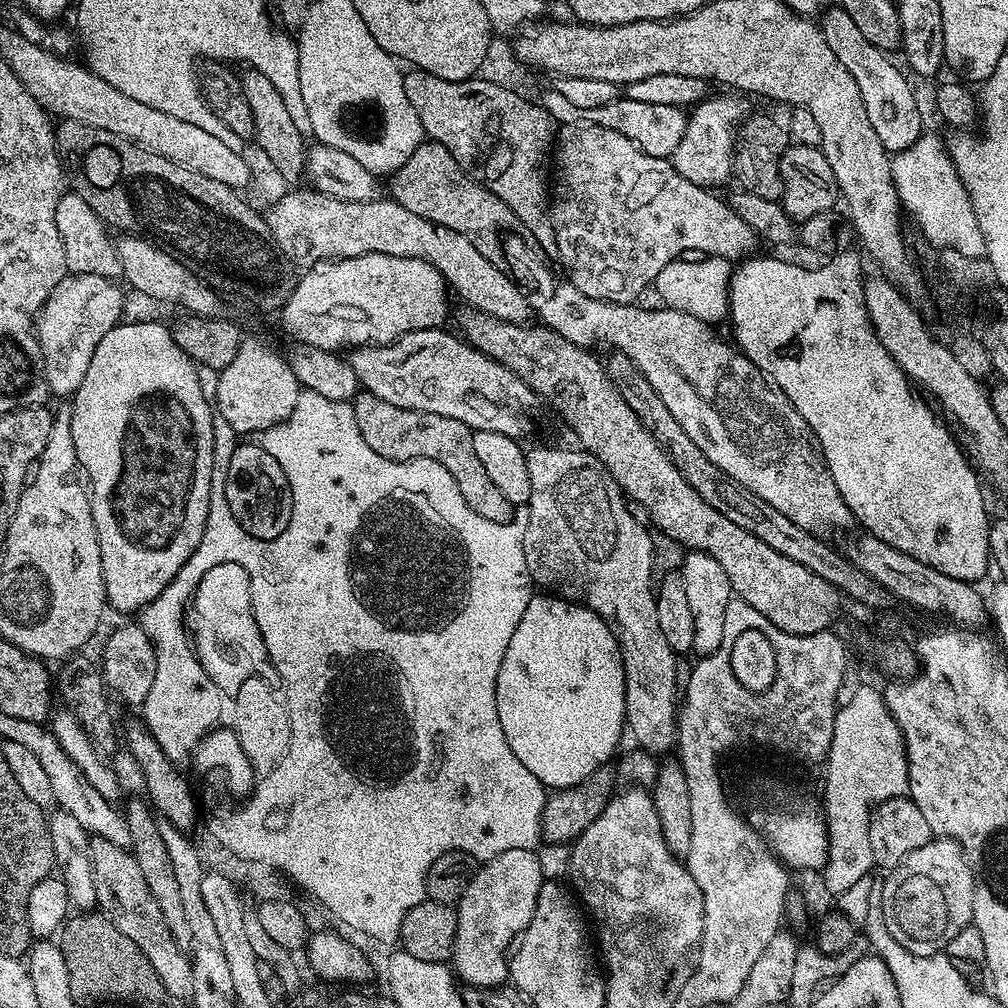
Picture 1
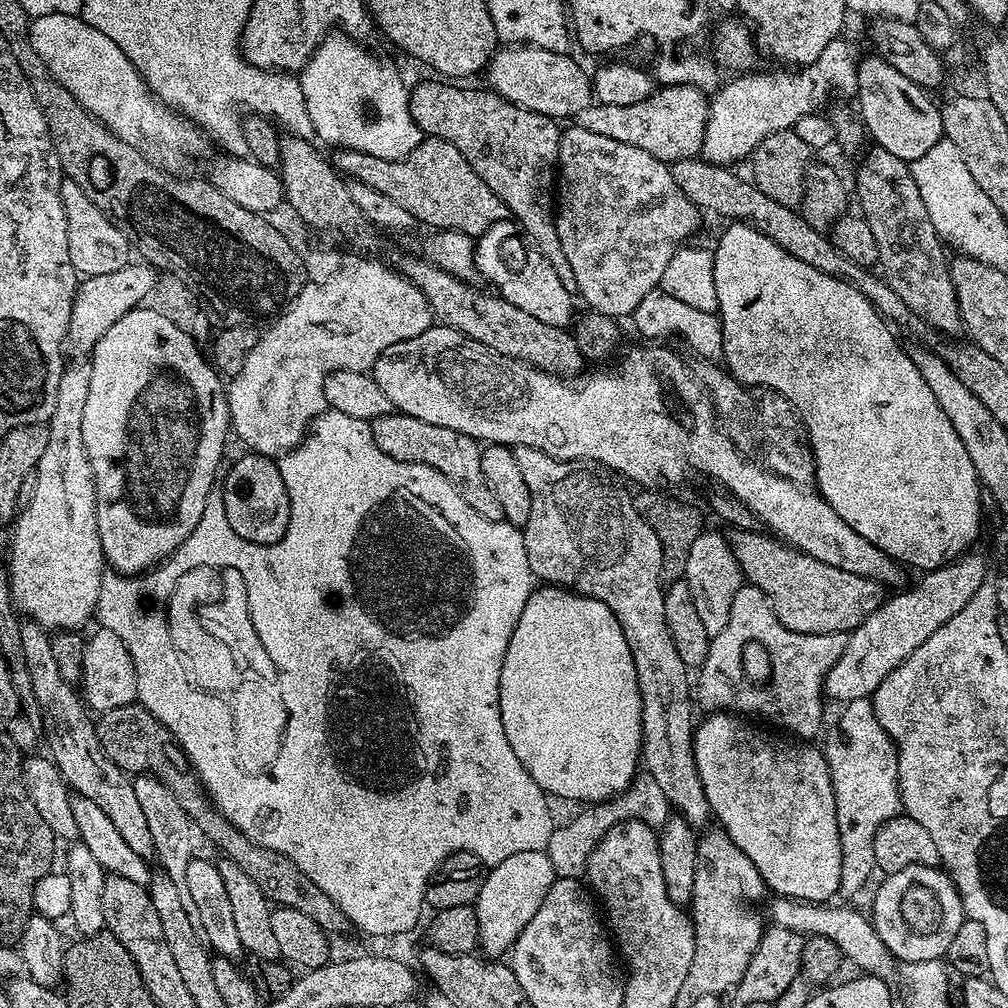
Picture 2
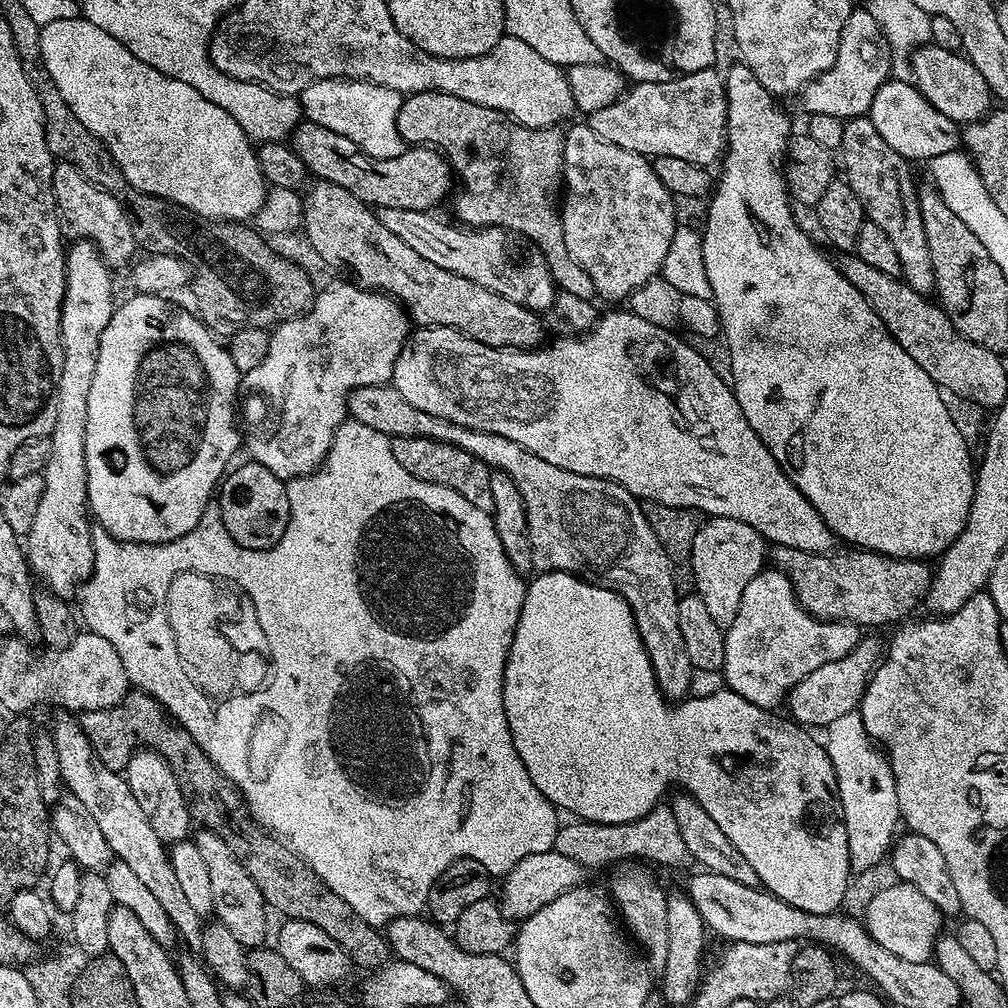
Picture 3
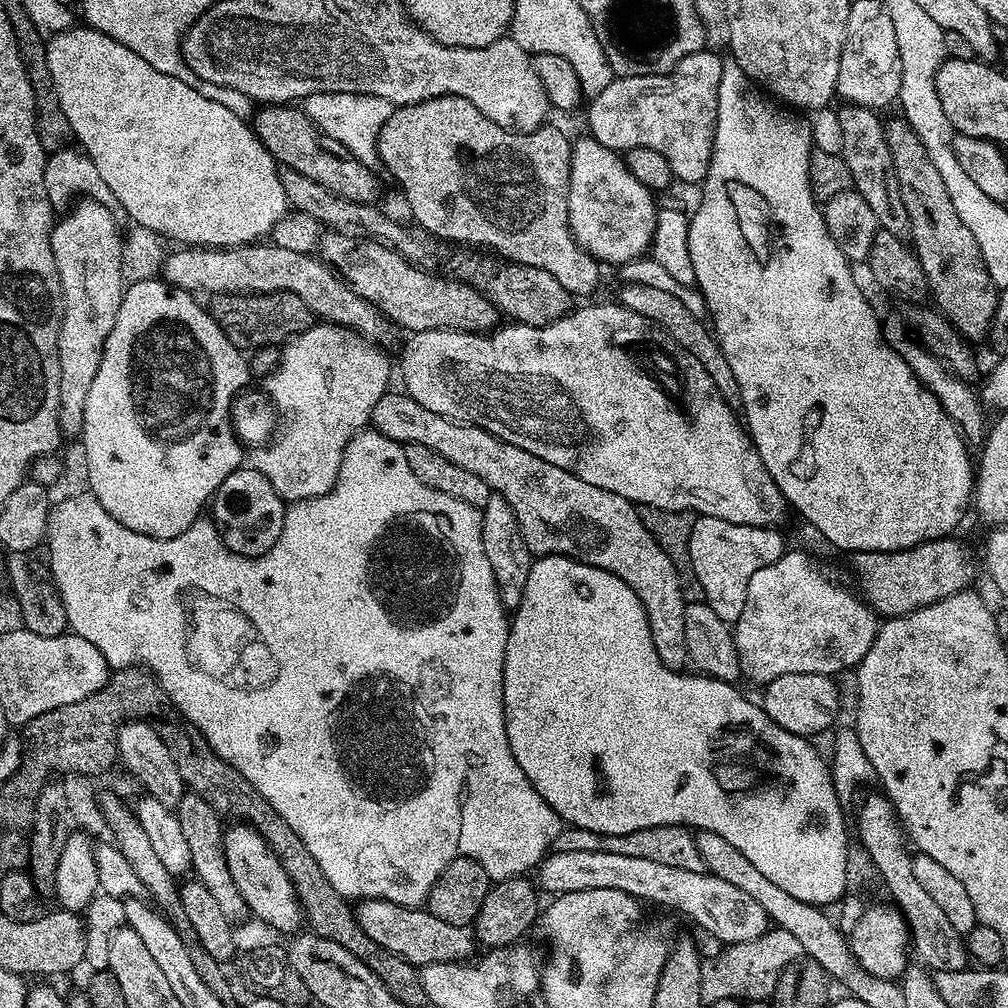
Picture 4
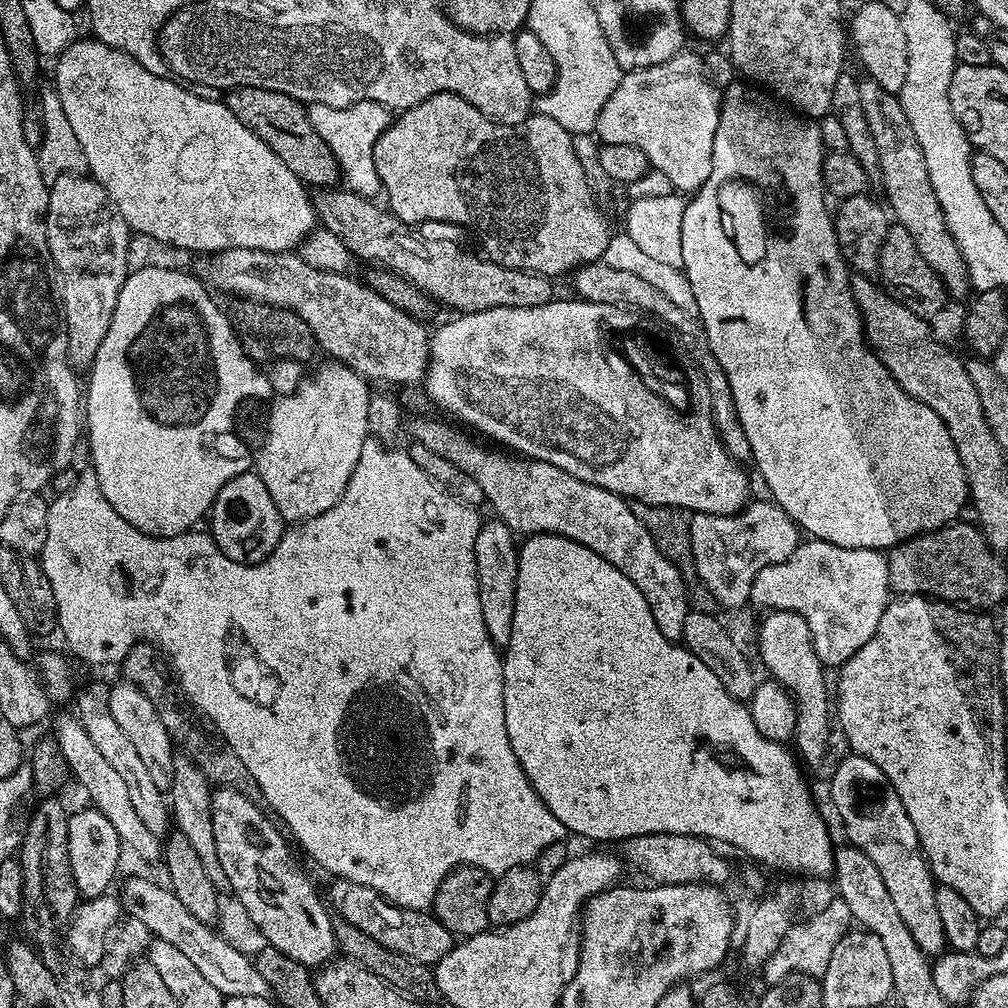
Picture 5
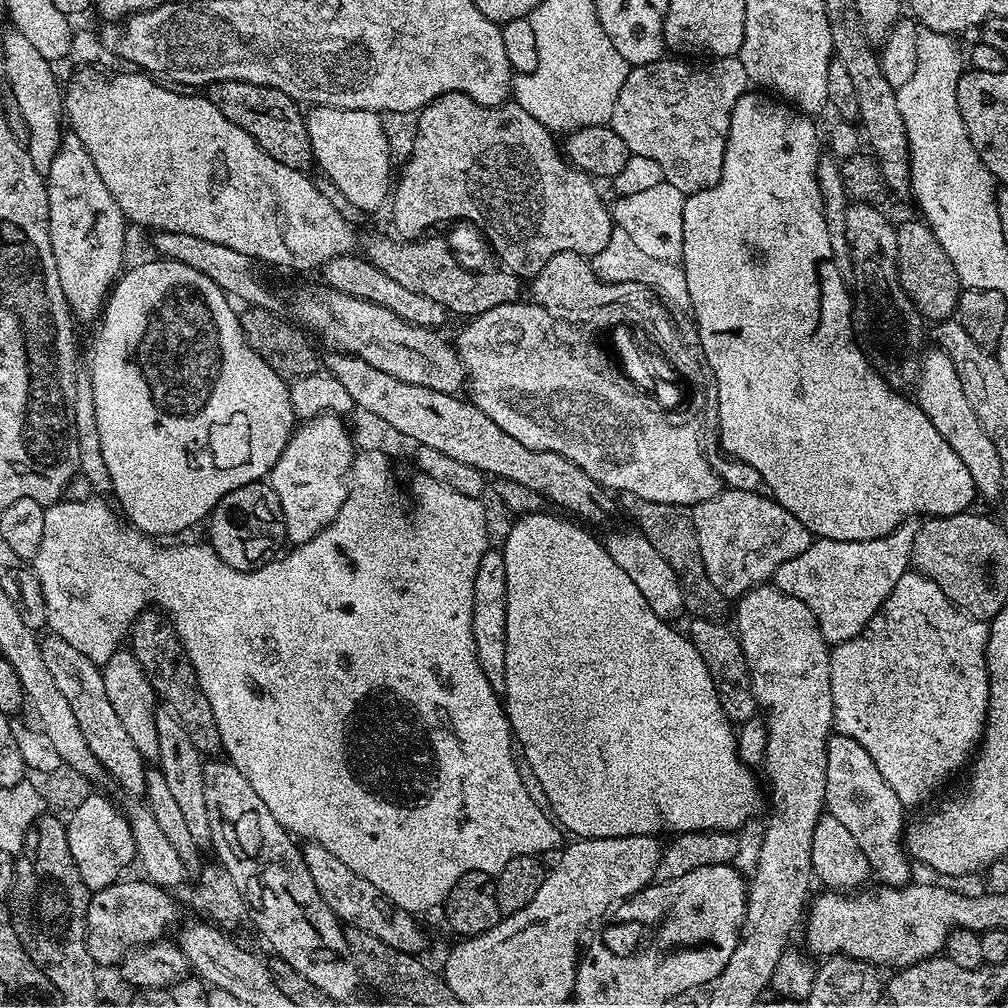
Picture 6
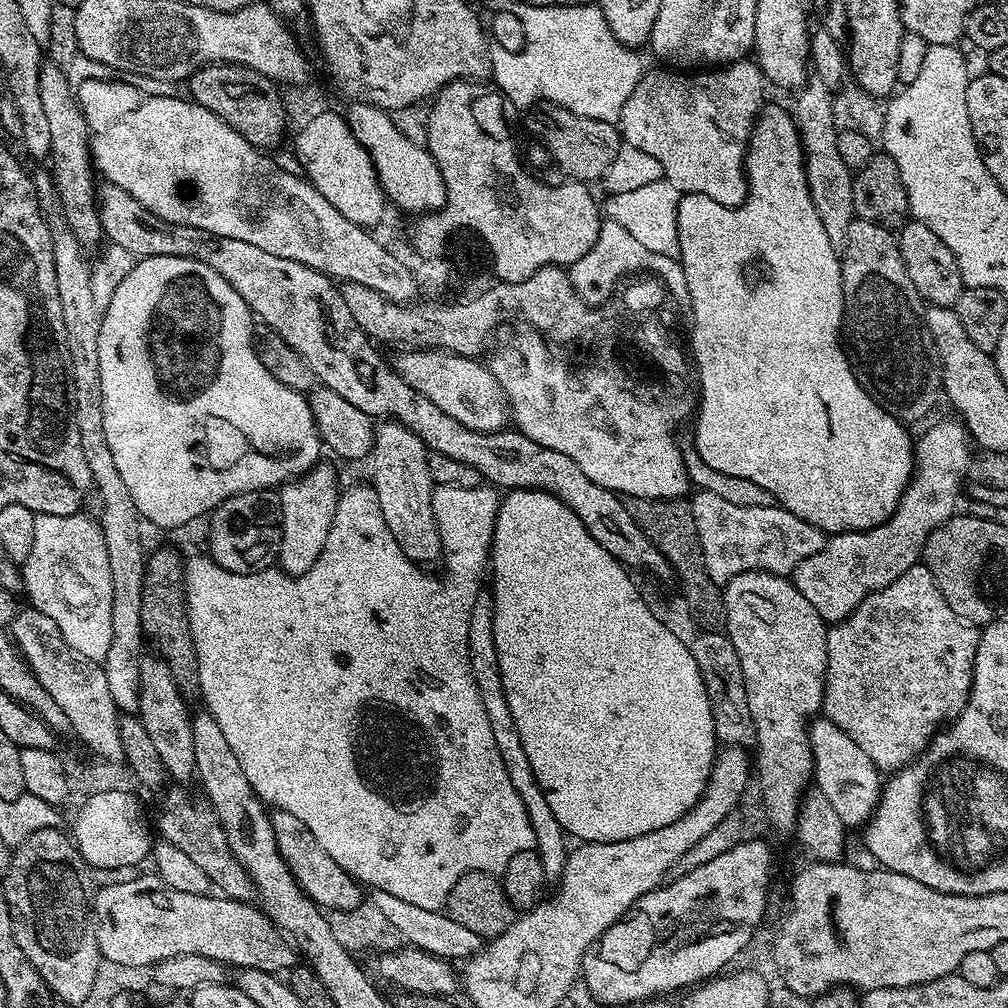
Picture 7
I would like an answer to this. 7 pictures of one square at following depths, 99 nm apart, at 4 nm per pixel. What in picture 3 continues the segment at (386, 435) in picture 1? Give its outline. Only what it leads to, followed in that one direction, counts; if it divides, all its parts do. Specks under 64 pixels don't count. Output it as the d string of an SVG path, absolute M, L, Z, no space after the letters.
M394 436L391 437L391 442L394 458L405 470L410 470L410 474L414 474L414 478L422 478L426 482L434 482L438 486L446 486L450 490L462 494L462 498L466 498L466 502L471 502L474 506L478 506L478 510L491 513L494 506L494 494L490 491L490 474L493 469L489 468L486 462L474 458L474 454L470 454L458 446L447 444L446 442L438 442L430 438L402 438L401 436Z

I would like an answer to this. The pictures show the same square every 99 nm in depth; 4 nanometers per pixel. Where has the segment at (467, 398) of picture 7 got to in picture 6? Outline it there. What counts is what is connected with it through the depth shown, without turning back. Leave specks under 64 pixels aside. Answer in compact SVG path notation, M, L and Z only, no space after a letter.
M319 287L304 288L297 294L296 314L301 320L299 323L328 350L362 358L362 362L370 362L370 366L382 370L382 374L390 374L414 386L453 394L465 387L466 377L460 357L453 345L439 336L439 331L406 322L398 314L374 302L342 294L342 290Z

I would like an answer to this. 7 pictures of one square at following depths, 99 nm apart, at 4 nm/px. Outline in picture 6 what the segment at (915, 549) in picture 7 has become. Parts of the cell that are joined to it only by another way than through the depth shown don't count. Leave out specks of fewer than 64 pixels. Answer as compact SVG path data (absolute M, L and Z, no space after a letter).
M909 522L898 525L894 531L882 538L862 542L813 539L812 544L802 550L802 554L798 554L798 558L790 558L790 562L782 562L782 566L778 566L774 577L775 587L810 606L820 632L824 635L824 641L830 646L853 640L858 633L864 631L870 618L874 618L882 602L886 602L890 590L898 586L898 578L902 578L902 574L909 571L916 530L917 525Z

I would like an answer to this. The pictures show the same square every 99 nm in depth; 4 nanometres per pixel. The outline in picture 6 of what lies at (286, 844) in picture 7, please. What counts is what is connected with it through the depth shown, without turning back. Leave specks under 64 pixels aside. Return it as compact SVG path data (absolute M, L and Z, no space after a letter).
M305 843L302 848L303 858L306 868L314 878L314 884L318 888L322 899L330 906L337 918L345 925L351 926L357 932L374 934L374 938L382 938L386 946L394 946L394 950L399 952L411 952L420 954L425 951L424 932L420 929L420 924L415 915L397 908L396 905L389 902L371 882L366 882L346 862L338 862L330 850L321 844Z

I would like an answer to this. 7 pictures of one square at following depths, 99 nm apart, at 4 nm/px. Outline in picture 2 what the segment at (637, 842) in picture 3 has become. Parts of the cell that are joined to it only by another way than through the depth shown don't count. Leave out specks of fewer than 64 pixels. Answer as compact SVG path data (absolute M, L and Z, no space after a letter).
M640 774L633 780L627 792L621 792L607 802L594 804L580 811L584 812L578 813L573 820L568 820L565 824L557 823L550 834L546 851L559 878L580 880L585 875L588 859L598 842L621 820L641 820L652 828L662 829L668 821L670 805L666 794L662 794L662 789L658 787L658 782L654 782L650 775Z

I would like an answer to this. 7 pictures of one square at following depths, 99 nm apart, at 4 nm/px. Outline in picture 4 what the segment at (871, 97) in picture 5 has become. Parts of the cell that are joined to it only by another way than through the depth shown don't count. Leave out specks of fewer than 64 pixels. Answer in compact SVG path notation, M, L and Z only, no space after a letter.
M900 116L890 121L887 119L884 133L886 146L890 146L890 154L894 158L894 174L898 174L898 186L902 186L910 244L922 262L931 299L936 299L935 307L965 340L983 341L992 326L998 286L986 270L978 242L974 242L974 234L966 230L966 222L958 218L958 210L954 210L954 202L950 202L950 194L946 194L938 166L934 166L928 157L926 146L907 120Z

